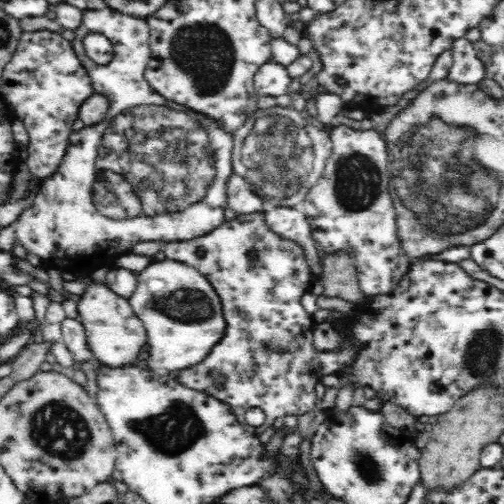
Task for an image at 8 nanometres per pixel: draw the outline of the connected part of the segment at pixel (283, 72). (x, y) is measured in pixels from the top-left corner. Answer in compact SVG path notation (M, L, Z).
M272 60L262 65L253 79L259 95L274 97L286 94L291 82L287 68Z

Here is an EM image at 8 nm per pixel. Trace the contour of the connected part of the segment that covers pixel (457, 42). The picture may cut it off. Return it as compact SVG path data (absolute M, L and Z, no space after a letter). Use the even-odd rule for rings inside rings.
M465 36L454 37L451 41L453 63L445 79L462 85L478 84L484 80L485 70L473 42Z

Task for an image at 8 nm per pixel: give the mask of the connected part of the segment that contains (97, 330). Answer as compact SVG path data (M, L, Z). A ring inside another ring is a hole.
M88 282L77 302L77 309L85 327L87 346L93 357L113 368L131 366L138 362L140 352L149 344L143 321L134 313L129 300L114 294L106 284Z

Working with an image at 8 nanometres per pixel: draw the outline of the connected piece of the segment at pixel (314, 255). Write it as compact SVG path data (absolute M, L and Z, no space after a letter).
M273 207L264 210L264 222L280 238L291 240L302 247L314 279L322 277L322 254L311 237L306 215L294 207Z

